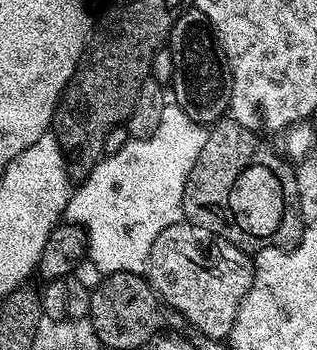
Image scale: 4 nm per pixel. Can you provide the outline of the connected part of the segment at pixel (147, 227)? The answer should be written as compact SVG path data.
M167 105L153 134L127 141L127 146L120 147L116 154L111 153L103 157L85 182L71 193L66 205L65 221L82 226L86 230L89 261L94 261L102 269L103 275L116 272L141 275L147 273L152 244L156 244L156 236L160 236L164 228L183 221L182 201L191 152L204 147L207 133L207 127L201 122L192 120L192 116L188 116L188 112L184 112L181 106Z

